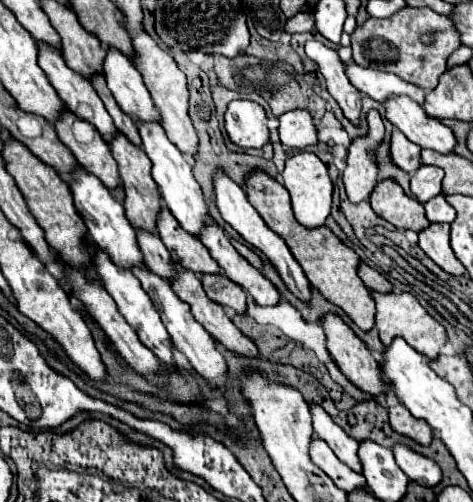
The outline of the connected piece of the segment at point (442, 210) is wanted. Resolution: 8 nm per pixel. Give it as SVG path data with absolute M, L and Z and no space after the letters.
M444 194L430 198L424 204L424 210L426 210L426 216L430 222L454 222L454 218L456 218L456 210L448 204Z

